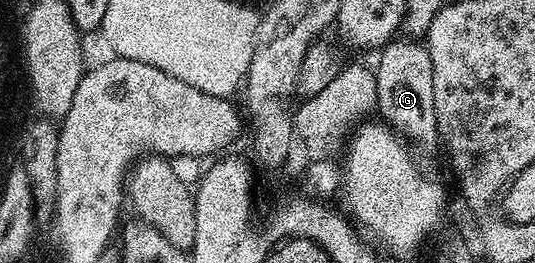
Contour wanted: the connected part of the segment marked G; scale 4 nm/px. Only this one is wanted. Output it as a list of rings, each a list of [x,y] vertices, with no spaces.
[[[398,40],[383,45],[377,54],[378,65],[374,69],[378,96],[376,113],[407,142],[415,146],[430,145],[439,140],[436,107],[432,103],[432,59],[421,40]]]

